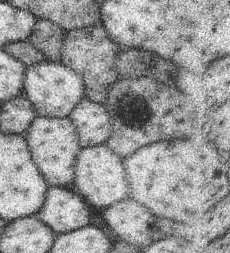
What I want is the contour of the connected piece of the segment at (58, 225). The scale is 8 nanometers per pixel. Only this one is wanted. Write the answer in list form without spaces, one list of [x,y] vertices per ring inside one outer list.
[[[51,186],[45,194],[42,208],[34,215],[57,236],[90,225],[93,212],[72,187]]]

